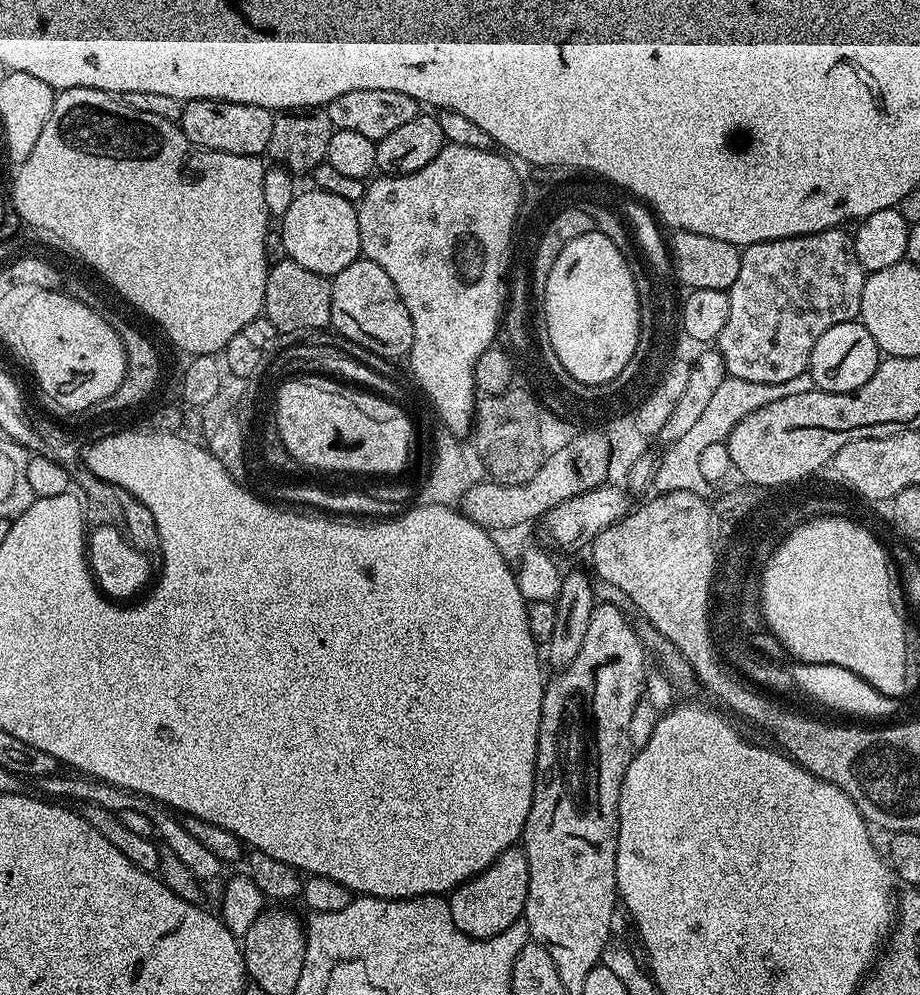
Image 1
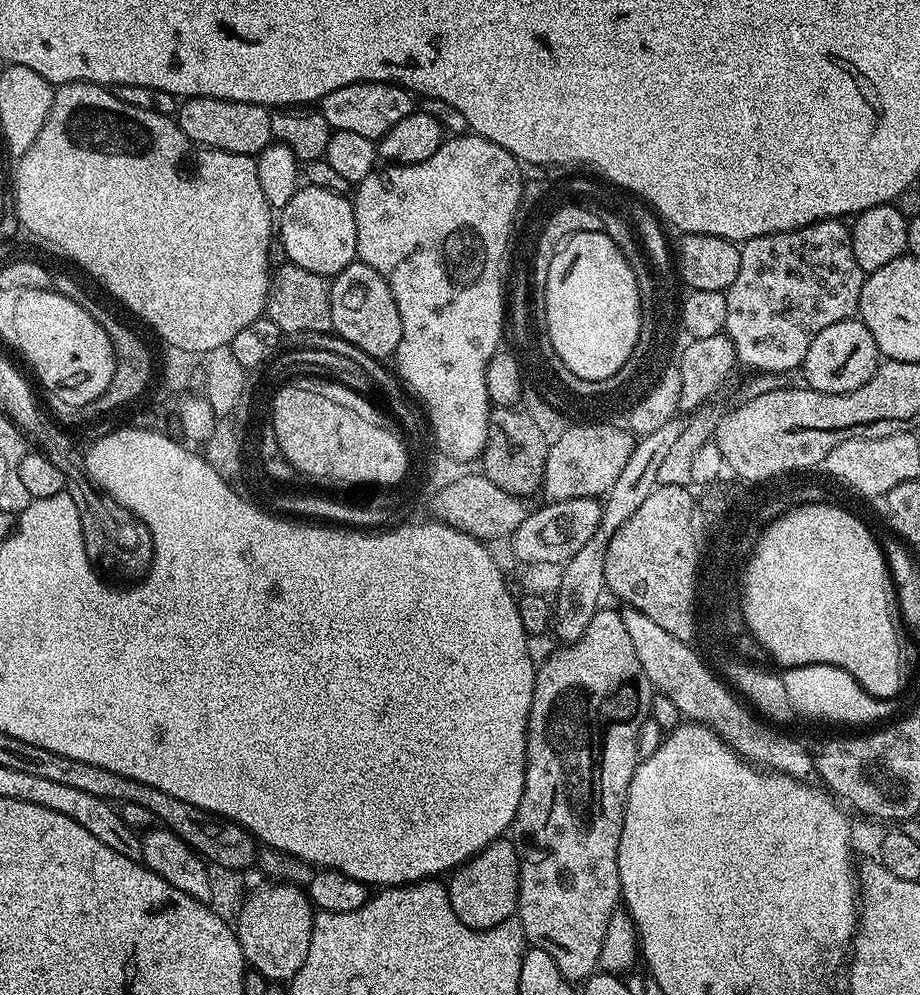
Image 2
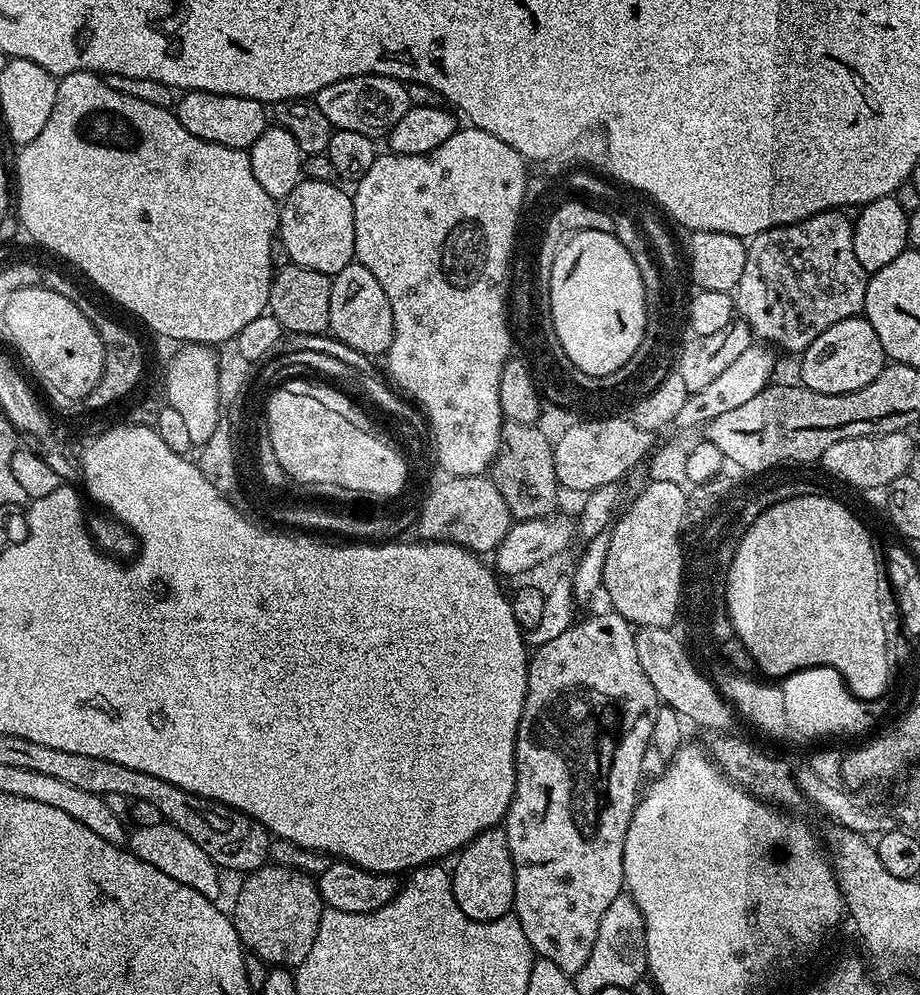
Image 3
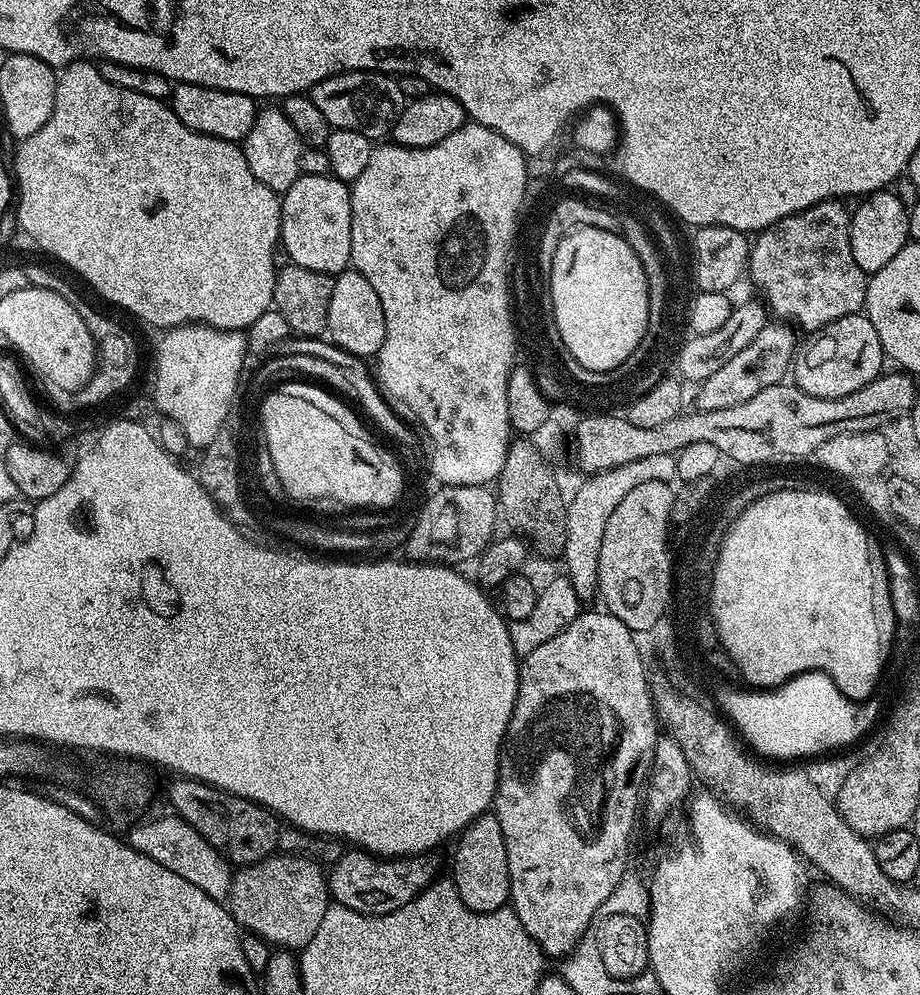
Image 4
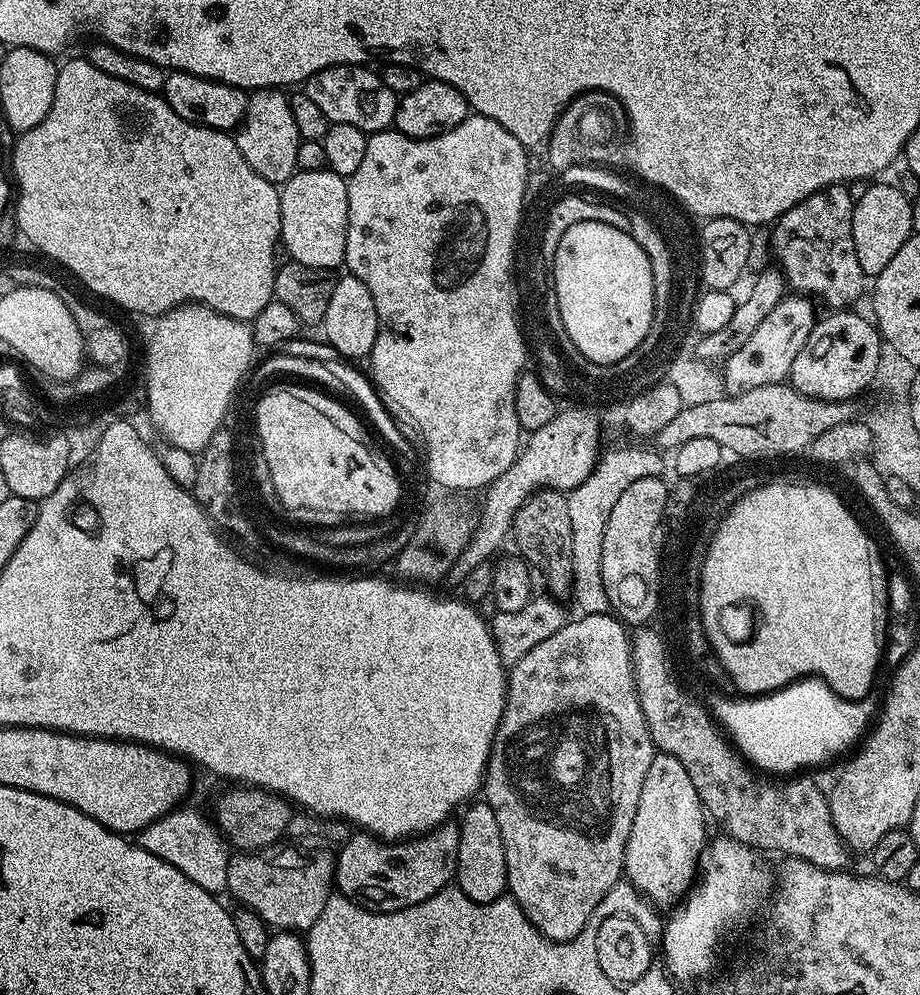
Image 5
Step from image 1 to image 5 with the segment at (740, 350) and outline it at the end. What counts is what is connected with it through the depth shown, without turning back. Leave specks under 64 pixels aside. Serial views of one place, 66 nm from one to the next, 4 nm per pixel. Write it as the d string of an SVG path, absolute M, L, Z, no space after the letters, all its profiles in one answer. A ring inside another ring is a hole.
M831 184L829 188L823 188L820 192L810 194L810 198L806 198L802 202L798 202L798 206L790 206L790 210L786 210L786 214L782 214L771 225L770 231L772 231L772 252L776 255L775 263L778 265L781 272L784 273L784 277L787 280L787 287L791 289L793 293L799 294L801 297L809 297L813 301L822 303L828 307L828 310L844 310L859 298L860 294L865 293L866 277L862 266L858 266L858 254L854 254L854 196L853 193L848 193L849 189L842 184Z

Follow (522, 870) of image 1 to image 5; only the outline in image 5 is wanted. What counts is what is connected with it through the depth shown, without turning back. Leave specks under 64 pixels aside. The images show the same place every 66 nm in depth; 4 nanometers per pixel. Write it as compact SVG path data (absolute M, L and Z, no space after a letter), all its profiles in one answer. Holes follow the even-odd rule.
M472 802L463 809L464 817L458 820L458 858L456 859L455 887L479 904L489 904L505 895L508 886L506 850L502 846L502 830L498 830L498 818L486 802Z

